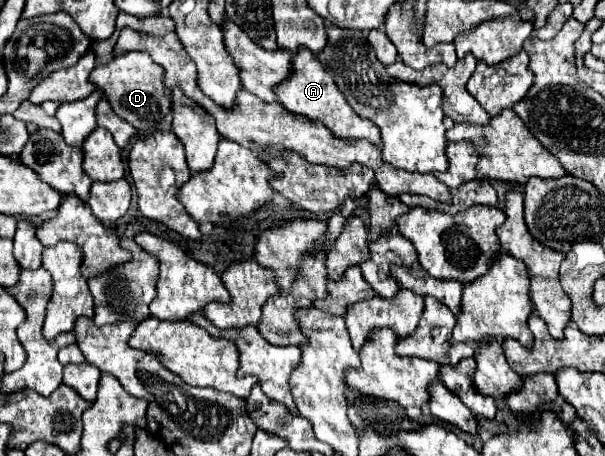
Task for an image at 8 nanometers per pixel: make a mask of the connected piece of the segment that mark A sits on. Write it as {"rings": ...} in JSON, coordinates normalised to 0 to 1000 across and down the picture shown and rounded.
{"rings":[[[502,110],[502,127],[483,127],[483,162],[463,189],[456,189],[456,215],[466,224],[466,232],[476,246],[499,250],[512,263],[529,263],[559,303],[582,303],[582,307],[605,303],[605,307],[618,311],[621,320],[628,320],[625,276],[618,268],[595,259],[579,237],[579,228],[572,224],[565,202],[555,193],[549,167],[536,154],[536,145],[526,136],[526,127],[519,118],[509,118],[509,110]]]}

